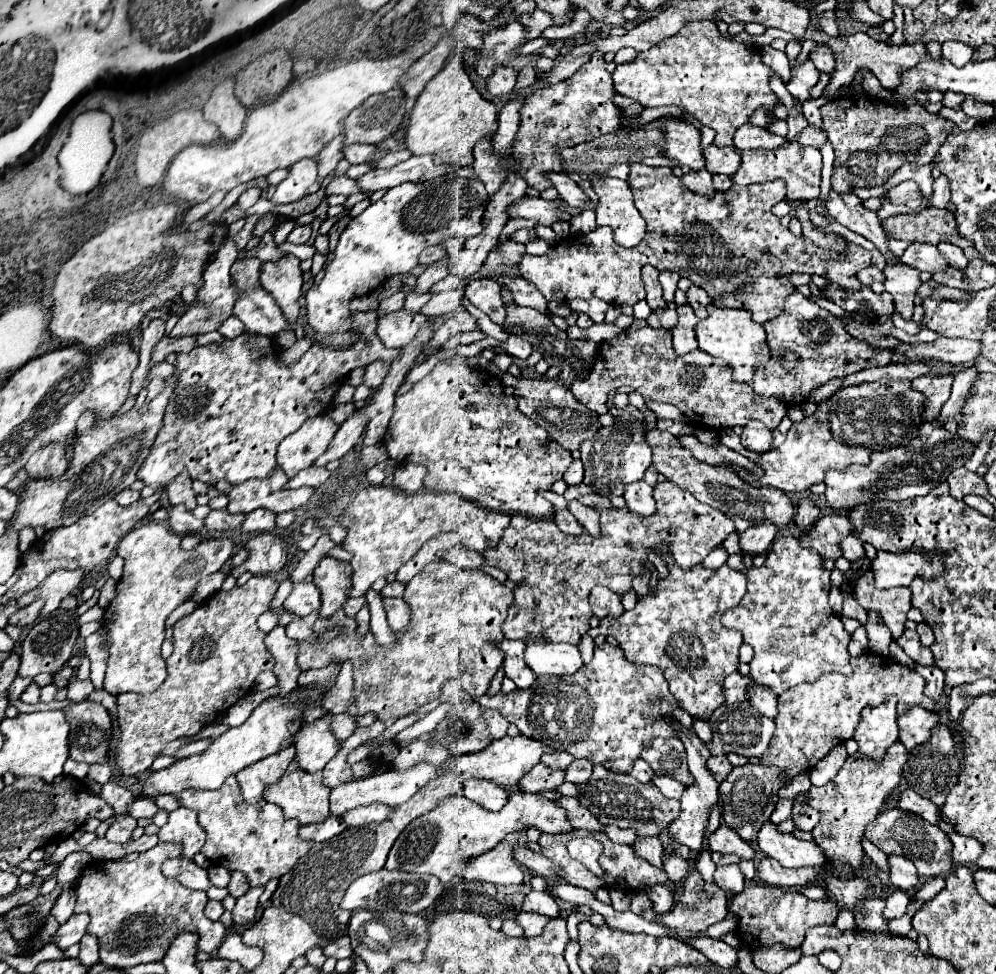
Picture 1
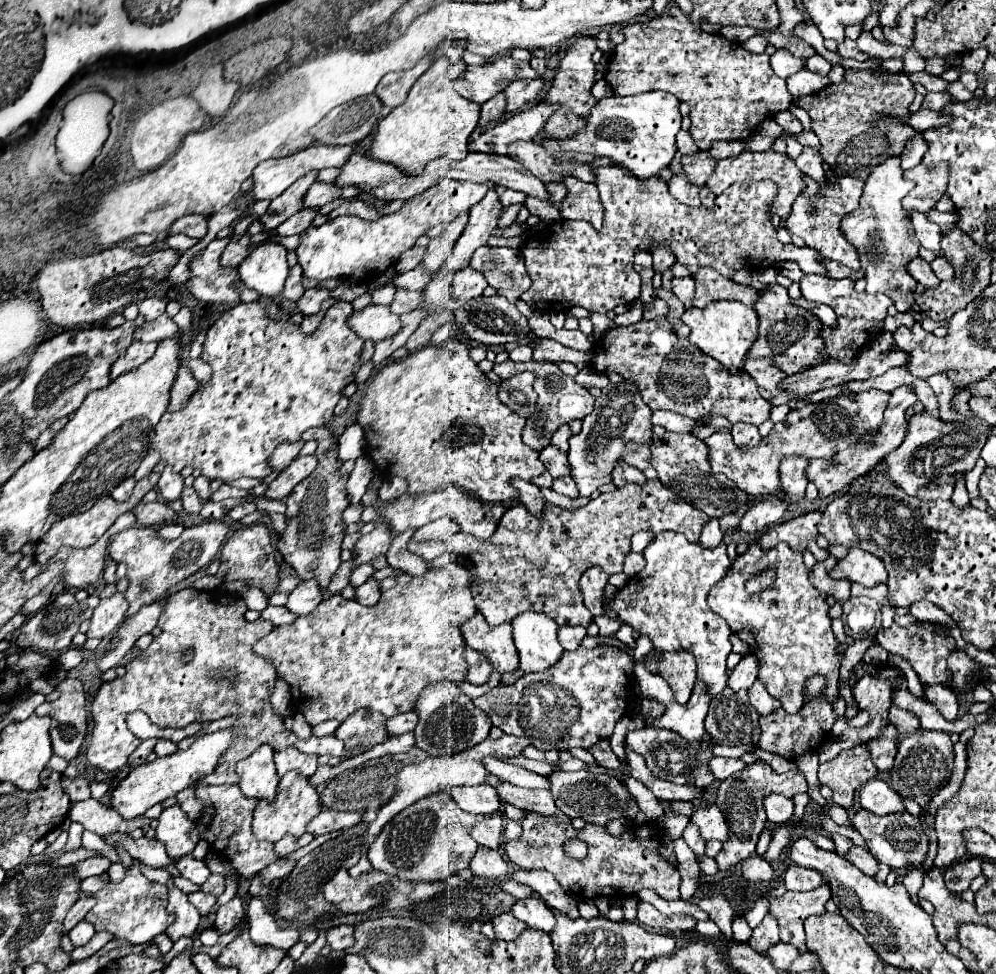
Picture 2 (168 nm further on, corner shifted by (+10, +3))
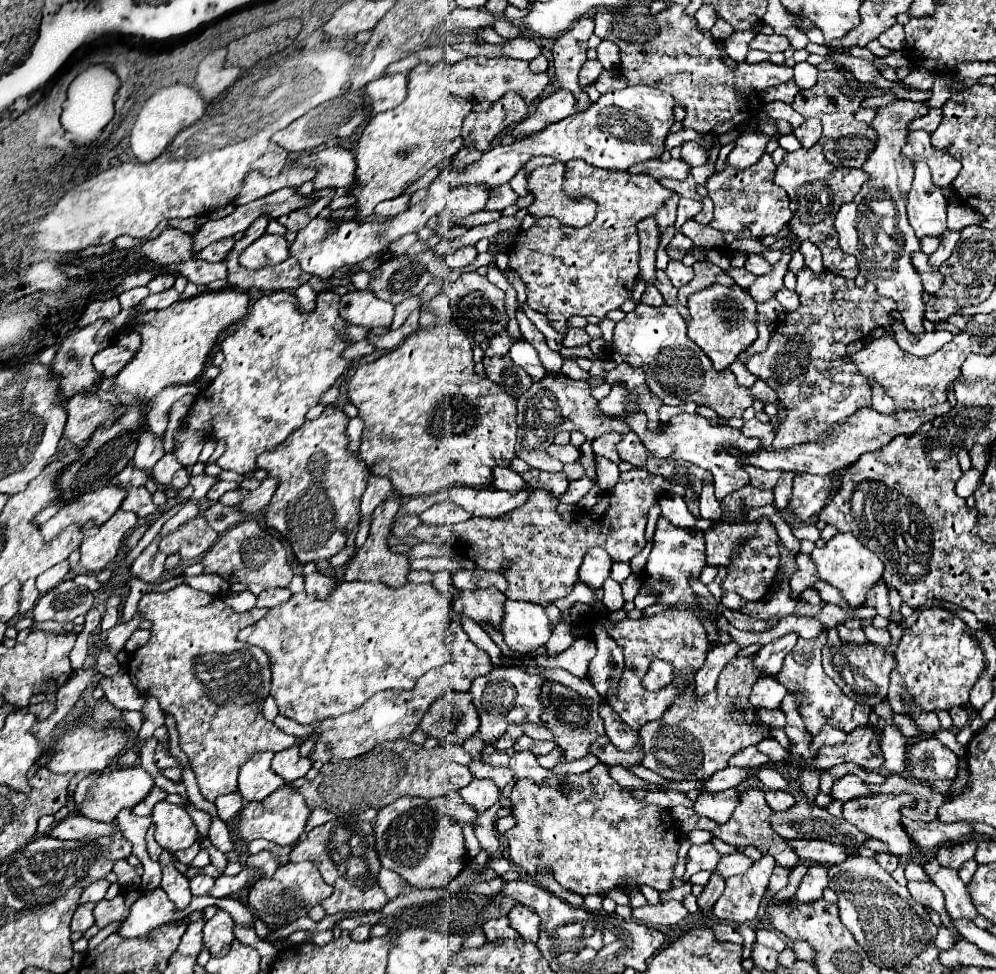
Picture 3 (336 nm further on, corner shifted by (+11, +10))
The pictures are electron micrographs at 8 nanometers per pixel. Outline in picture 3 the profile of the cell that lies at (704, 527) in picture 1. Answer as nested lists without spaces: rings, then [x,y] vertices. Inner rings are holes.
[[[632,468],[620,474],[618,484],[606,492],[600,502],[584,514],[576,514],[572,520],[562,520],[556,512],[556,498],[544,490],[532,492],[530,500],[500,518],[470,518],[460,524],[434,526],[420,524],[410,534],[430,544],[450,544],[458,554],[468,556],[482,570],[498,572],[504,560],[512,560],[514,566],[506,570],[508,590],[506,598],[536,602],[550,606],[554,600],[566,598],[578,582],[578,570],[588,548],[604,548],[612,560],[628,562],[646,544],[644,528],[648,508],[658,500],[657,494],[671,492],[684,497],[685,490],[680,484],[650,474],[642,468]]]

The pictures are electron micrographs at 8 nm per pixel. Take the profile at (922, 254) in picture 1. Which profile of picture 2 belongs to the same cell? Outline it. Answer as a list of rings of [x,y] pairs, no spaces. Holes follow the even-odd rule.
[[[913,257],[913,259],[907,263],[907,271],[909,271],[923,287],[937,287],[937,285],[939,285],[939,279],[933,275],[931,265],[929,265],[923,257]]]

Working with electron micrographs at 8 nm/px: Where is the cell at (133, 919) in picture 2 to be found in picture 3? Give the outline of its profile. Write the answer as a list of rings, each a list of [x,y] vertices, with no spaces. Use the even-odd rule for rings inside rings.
[[[118,894],[114,900],[100,900],[94,908],[94,918],[100,928],[114,920],[124,920],[128,918],[130,908],[124,904],[124,894]]]

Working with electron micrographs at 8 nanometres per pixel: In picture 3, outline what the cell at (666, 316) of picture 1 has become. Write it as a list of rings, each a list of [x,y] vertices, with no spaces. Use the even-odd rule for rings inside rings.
[[[650,284],[650,286],[646,288],[646,292],[642,294],[642,302],[644,302],[644,304],[654,306],[654,304],[664,304],[664,298],[662,298],[662,296],[660,296],[660,292]]]

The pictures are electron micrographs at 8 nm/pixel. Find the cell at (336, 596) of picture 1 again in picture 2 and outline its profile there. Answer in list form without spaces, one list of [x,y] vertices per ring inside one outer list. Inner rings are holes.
[[[317,427],[317,431],[307,431],[303,435],[305,441],[315,439],[319,443],[315,455],[319,457],[317,471],[303,479],[287,497],[287,531],[279,539],[279,551],[283,553],[285,561],[297,571],[301,579],[317,579],[321,591],[327,591],[333,575],[341,565],[341,541],[345,535],[345,523],[341,519],[343,509],[349,505],[345,495],[347,477],[337,473],[341,461],[337,459],[337,441],[329,433],[327,427]]]

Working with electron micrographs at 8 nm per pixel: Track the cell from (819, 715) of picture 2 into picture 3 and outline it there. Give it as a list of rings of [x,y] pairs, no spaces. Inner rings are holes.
[[[760,708],[760,710],[756,710],[756,716],[768,728],[784,728],[784,714],[780,712],[780,708],[776,708],[776,710]]]

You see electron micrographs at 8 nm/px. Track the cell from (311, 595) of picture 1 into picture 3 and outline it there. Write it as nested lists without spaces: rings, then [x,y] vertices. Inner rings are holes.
[[[320,572],[306,576],[306,592],[308,594],[318,594],[320,598],[328,598],[336,586],[338,586],[338,582],[334,576],[326,576]]]

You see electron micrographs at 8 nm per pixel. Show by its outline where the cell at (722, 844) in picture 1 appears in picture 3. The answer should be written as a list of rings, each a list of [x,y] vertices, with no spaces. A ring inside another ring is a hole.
[[[730,788],[730,790],[722,790],[722,792],[702,792],[696,800],[694,810],[700,816],[712,818],[718,824],[724,824],[724,820],[728,820],[734,812],[738,804],[738,790]]]

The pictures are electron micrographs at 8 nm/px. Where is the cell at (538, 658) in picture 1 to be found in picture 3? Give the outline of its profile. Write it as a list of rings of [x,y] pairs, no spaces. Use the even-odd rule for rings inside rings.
[[[506,600],[500,630],[506,644],[522,654],[532,654],[550,638],[550,620],[540,604]]]

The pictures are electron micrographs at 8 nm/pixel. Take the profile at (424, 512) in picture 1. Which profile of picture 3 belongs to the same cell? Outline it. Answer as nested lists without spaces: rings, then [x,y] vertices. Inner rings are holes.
[[[524,484],[522,490],[516,494],[510,494],[506,490],[476,490],[468,486],[452,486],[450,498],[464,510],[468,510],[472,516],[484,516],[484,518],[496,518],[512,508],[520,508],[530,494],[536,490],[532,484]]]

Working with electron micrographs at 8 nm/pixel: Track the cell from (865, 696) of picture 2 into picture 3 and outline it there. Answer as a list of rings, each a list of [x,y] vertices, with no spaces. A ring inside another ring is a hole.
[[[888,622],[888,632],[890,632],[890,646],[884,648],[884,646],[878,646],[878,644],[872,644],[872,642],[866,642],[866,644],[860,644],[860,646],[850,646],[846,642],[840,640],[836,628],[830,628],[828,630],[828,642],[826,642],[826,648],[822,650],[822,666],[824,666],[824,672],[828,672],[828,676],[840,686],[840,688],[848,688],[850,694],[862,694],[864,700],[868,704],[878,704],[880,700],[886,700],[886,694],[888,694],[888,682],[890,682],[890,672],[894,670],[896,662],[894,662],[894,650],[904,634],[906,626],[902,622]]]

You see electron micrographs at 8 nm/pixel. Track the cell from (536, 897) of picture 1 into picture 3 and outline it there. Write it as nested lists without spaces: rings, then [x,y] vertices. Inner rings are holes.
[[[516,904],[510,914],[508,914],[510,926],[526,940],[536,944],[538,940],[538,932],[540,932],[540,918],[536,916],[536,912],[528,912],[528,908],[524,908],[522,904]]]

